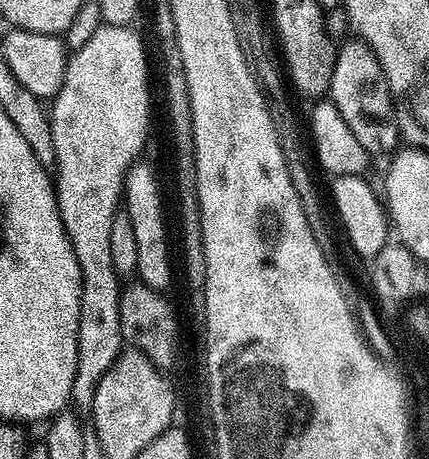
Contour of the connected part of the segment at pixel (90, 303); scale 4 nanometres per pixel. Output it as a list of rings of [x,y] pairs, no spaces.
[[[108,25],[95,29],[87,45],[70,54],[63,85],[59,93],[53,96],[49,111],[51,137],[55,141],[57,158],[55,206],[61,214],[61,226],[71,241],[75,261],[79,261],[81,274],[77,372],[71,403],[78,412],[85,413],[92,412],[95,389],[123,350],[119,325],[119,297],[123,279],[111,262],[111,229],[123,203],[125,175],[130,167],[142,158],[141,150],[144,149],[145,138],[149,135],[149,63],[145,60],[145,43],[133,30],[132,26]]]

